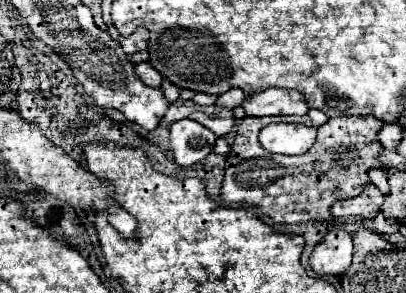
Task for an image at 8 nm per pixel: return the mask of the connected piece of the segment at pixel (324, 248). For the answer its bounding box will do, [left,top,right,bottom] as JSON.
[309,230,353,276]

